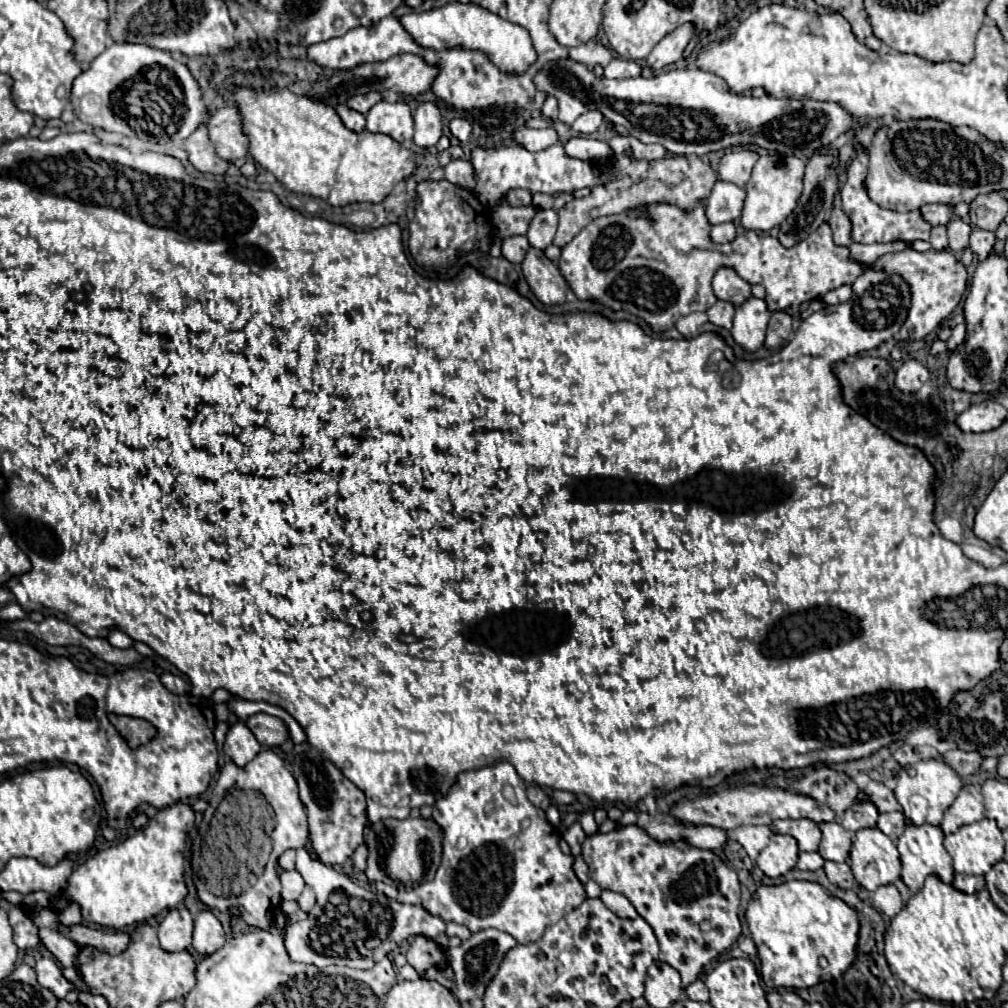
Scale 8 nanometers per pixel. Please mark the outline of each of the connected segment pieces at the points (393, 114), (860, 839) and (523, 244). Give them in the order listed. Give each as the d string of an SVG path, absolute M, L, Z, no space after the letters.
M379 101L367 113L367 131L385 133L399 143L413 139L413 117L405 101Z
M859 829L851 849L851 871L857 883L871 891L875 891L879 885L889 885L897 881L901 875L901 863L895 843L889 841L889 837L879 829Z
M513 235L513 237L507 237L503 239L503 245L501 245L501 253L505 259L509 259L511 263L521 263L525 253L529 249L529 241L525 235Z

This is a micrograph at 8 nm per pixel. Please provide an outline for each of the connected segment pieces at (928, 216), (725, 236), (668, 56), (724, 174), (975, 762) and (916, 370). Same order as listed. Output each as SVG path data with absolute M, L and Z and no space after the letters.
M937 203L937 205L923 205L919 211L921 211L923 219L929 225L947 225L951 221L951 217L953 217L953 207L941 205L941 203Z
M721 223L711 229L711 239L715 243L727 243L735 239L735 225L733 223Z
M691 23L679 25L677 29L673 29L649 53L649 57L647 57L649 67L651 69L663 69L671 63L677 63L683 57L683 51L685 51L685 47L693 35L695 35L695 25L691 25Z
M735 151L735 153L725 153L719 159L717 165L717 173L721 181L729 181L735 183L739 187L745 187L749 177L751 177L751 169L757 163L759 155L755 151Z
M953 749L943 755L943 759L957 771L957 775L967 777L975 775L983 763L983 755L975 751L963 751L963 749Z
M915 359L905 361L895 375L895 385L903 391L903 393L917 393L919 391L919 379L921 379L921 387L923 383L929 379L929 371L925 365L921 365Z

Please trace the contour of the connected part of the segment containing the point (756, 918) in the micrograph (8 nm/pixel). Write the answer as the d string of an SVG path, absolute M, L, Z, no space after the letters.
M785 881L781 885L759 887L749 899L745 919L767 987L807 989L821 981L841 977L855 959L859 933L857 913L819 883Z

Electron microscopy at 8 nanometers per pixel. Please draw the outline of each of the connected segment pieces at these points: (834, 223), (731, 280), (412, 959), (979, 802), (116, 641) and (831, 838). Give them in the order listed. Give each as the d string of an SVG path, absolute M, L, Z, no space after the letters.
M833 209L829 217L829 225L833 229L835 245L851 245L851 221L841 209Z
M719 267L713 277L713 291L717 299L731 301L733 305L741 305L745 299L751 297L751 285L743 281L735 269Z
M419 935L411 941L411 947L407 951L407 961L419 973L425 973L429 967L443 967L447 963L443 949L435 941L431 941L423 935Z
M963 787L955 803L945 811L941 829L955 833L959 827L983 819L983 797L975 787Z
M111 631L105 639L117 649L129 649L133 645L133 639L127 633L123 633L123 631Z
M821 823L821 833L823 839L819 845L819 855L835 863L847 861L851 849L851 833L837 823Z

